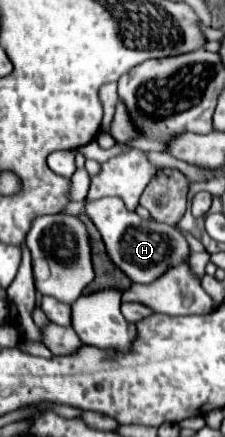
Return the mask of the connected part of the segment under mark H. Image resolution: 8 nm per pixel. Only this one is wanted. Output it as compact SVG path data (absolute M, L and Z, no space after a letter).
M119 197L87 199L85 213L99 229L107 247L107 255L111 255L111 261L115 261L115 265L123 269L123 273L127 273L127 277L131 277L131 281L135 283L155 281L169 267L181 263L189 255L187 241L175 227L157 221L143 221L137 213L127 211Z

